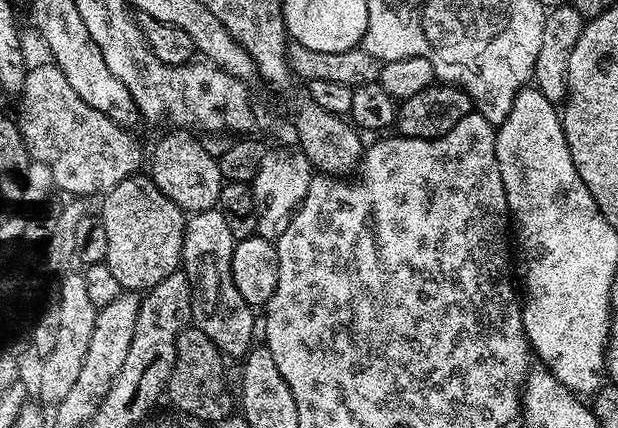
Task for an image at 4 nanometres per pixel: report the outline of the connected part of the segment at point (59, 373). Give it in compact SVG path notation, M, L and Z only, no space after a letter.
M83 273L68 274L60 282L58 297L61 304L58 340L50 354L40 362L40 398L41 403L55 404L65 399L70 387L78 381L82 363L86 361L86 352L90 348L90 335L94 333L94 320L97 307L90 301Z

